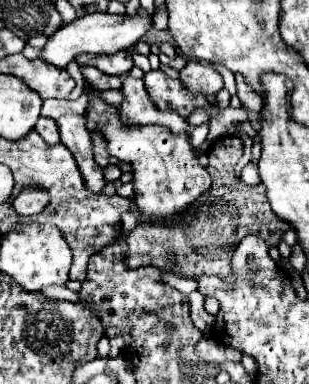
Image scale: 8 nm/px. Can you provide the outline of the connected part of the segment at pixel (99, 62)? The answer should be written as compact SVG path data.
M119 50L115 54L97 54L97 56L85 56L87 66L95 66L105 74L115 74L123 76L133 68L133 58L129 50Z

